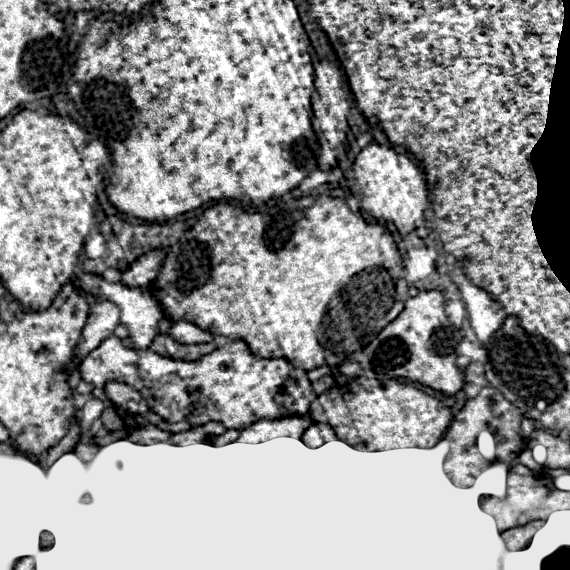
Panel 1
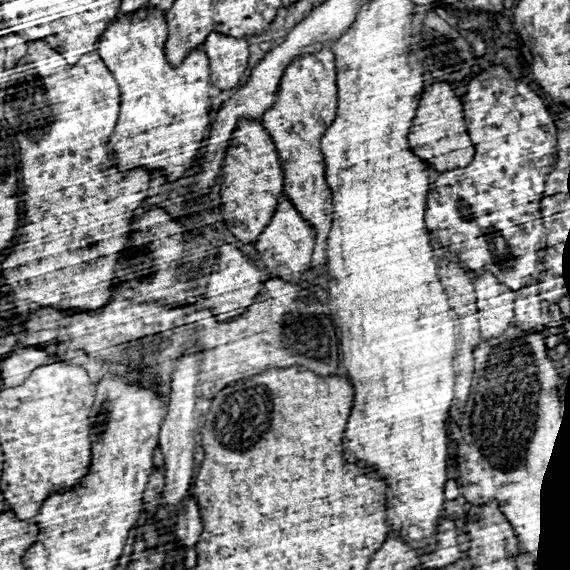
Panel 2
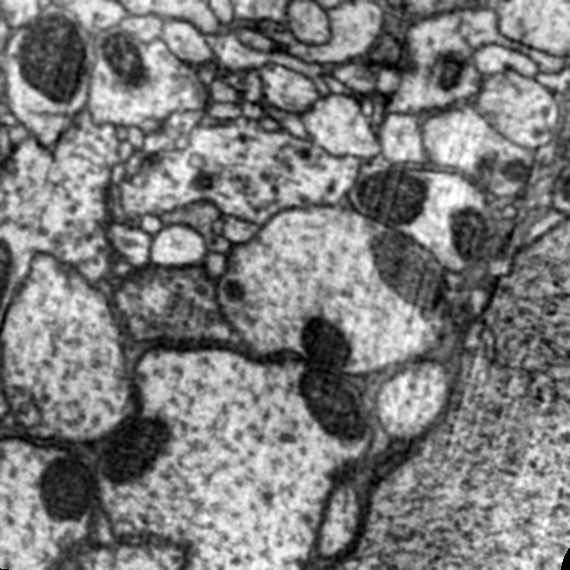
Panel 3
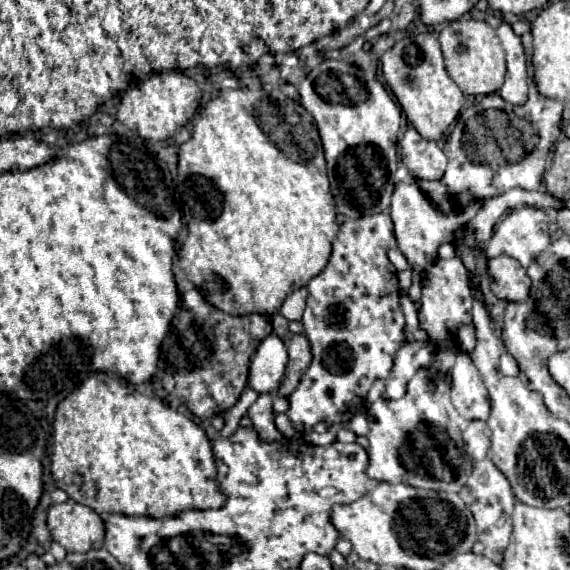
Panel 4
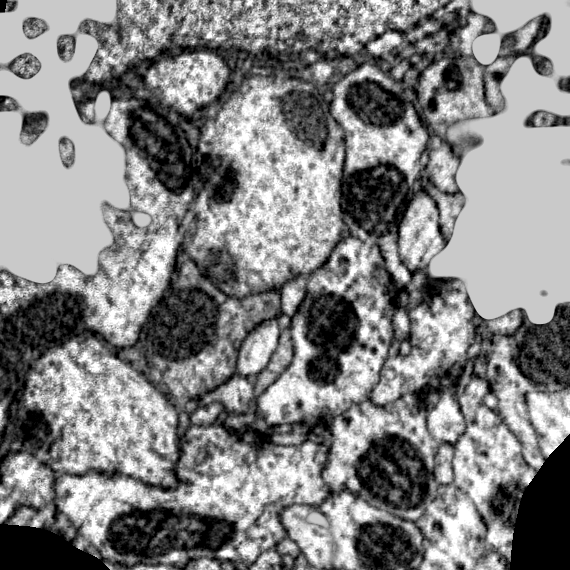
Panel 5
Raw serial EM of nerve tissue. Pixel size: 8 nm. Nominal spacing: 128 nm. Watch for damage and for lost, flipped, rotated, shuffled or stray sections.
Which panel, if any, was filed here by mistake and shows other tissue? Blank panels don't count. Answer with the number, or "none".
2

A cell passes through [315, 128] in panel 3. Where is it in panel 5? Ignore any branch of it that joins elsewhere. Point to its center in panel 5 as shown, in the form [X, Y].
[421, 245]

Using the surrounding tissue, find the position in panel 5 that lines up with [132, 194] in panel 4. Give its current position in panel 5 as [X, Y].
[150, 169]

